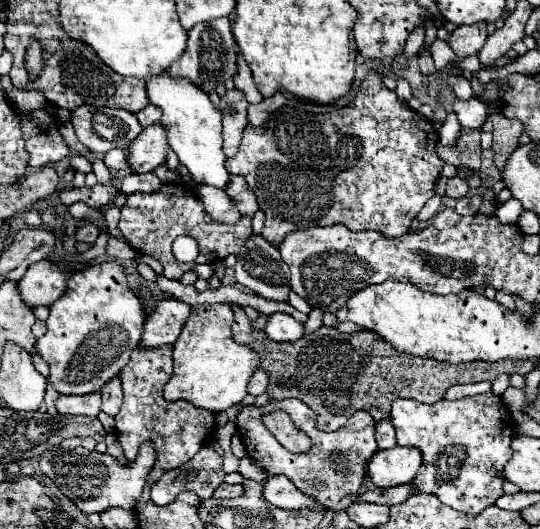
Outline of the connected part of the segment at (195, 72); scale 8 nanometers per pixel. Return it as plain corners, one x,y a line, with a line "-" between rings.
216,18
210,22
200,22
188,32
188,44
184,54
170,64
168,72
174,76
186,76
206,92
218,88
218,84
228,84
236,74
236,44
228,18

